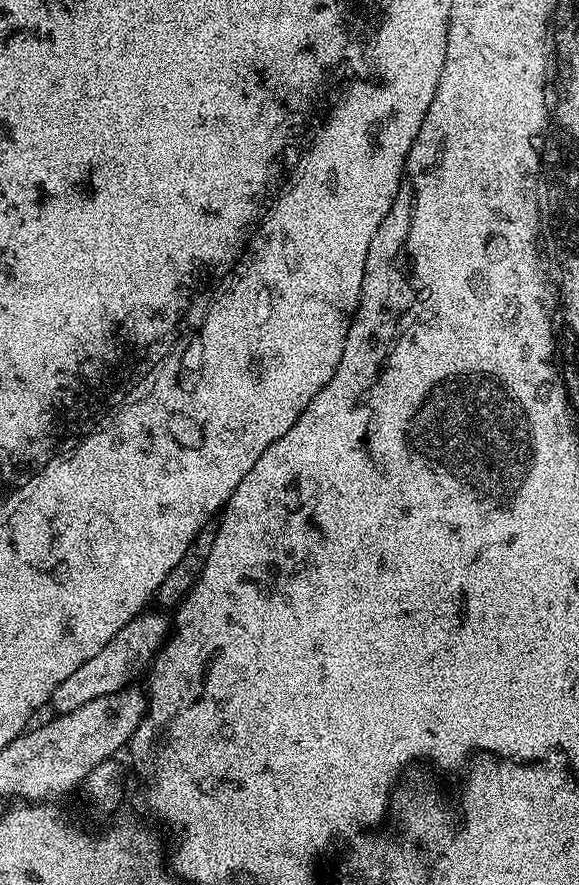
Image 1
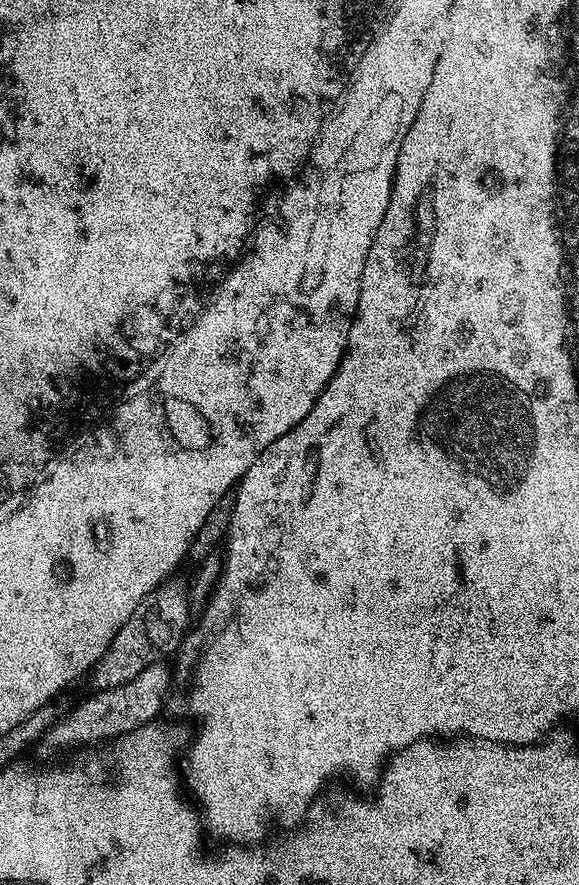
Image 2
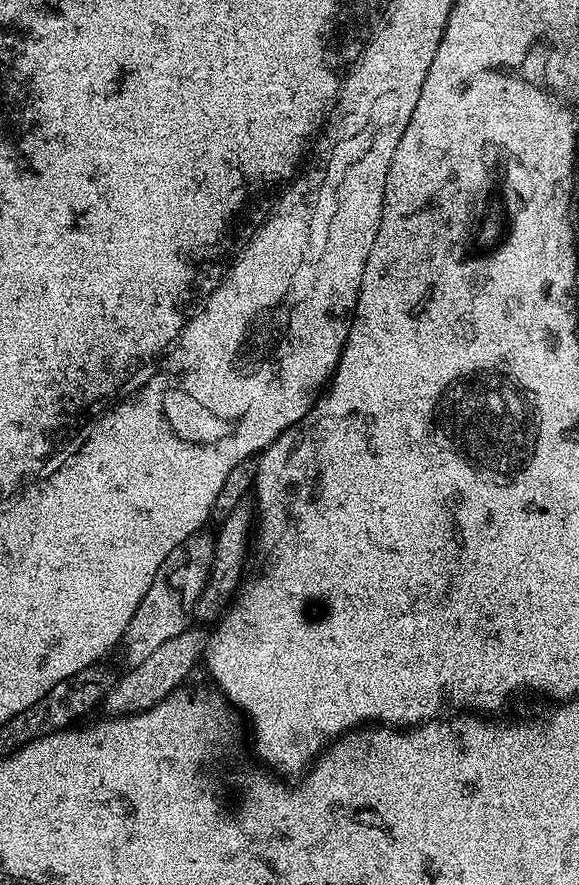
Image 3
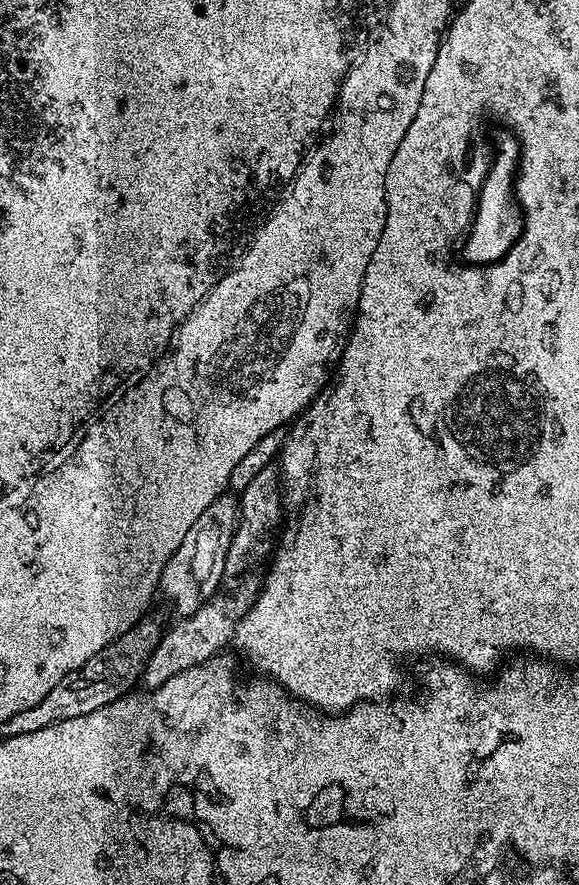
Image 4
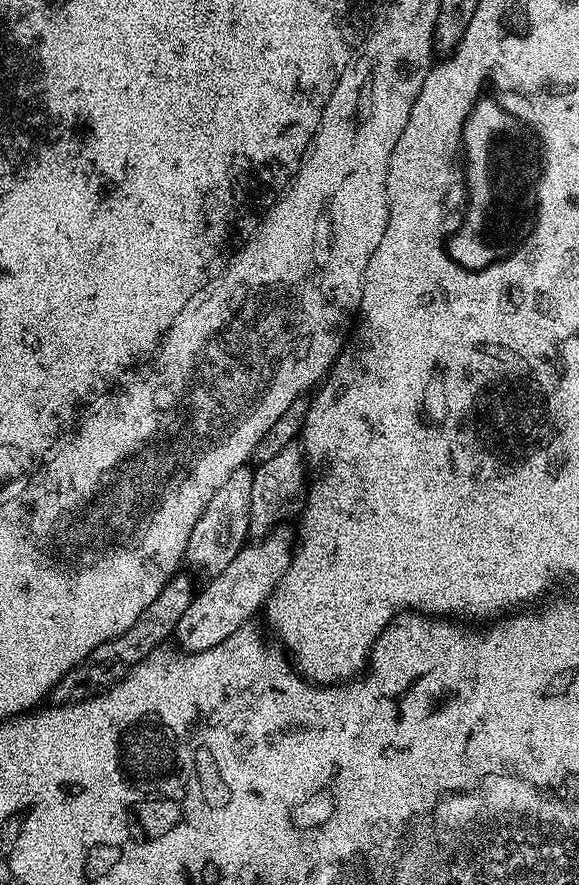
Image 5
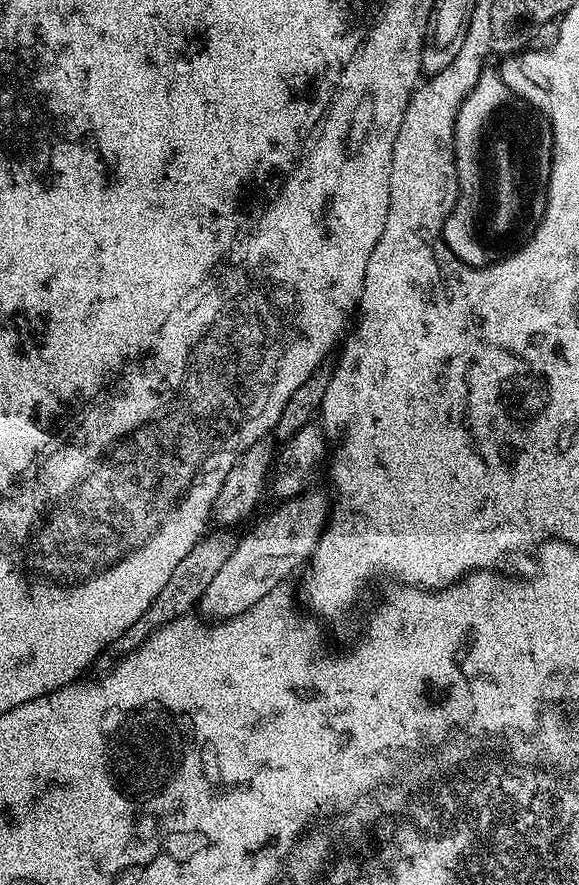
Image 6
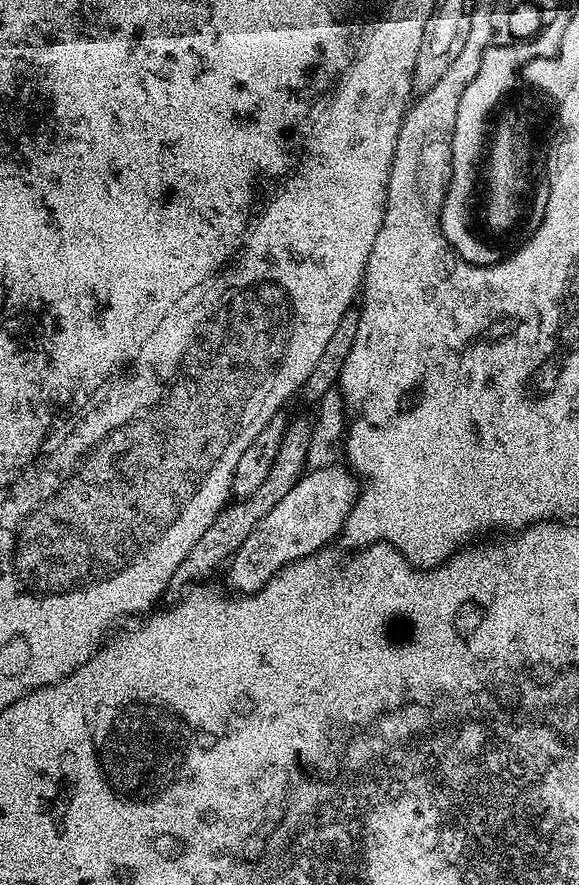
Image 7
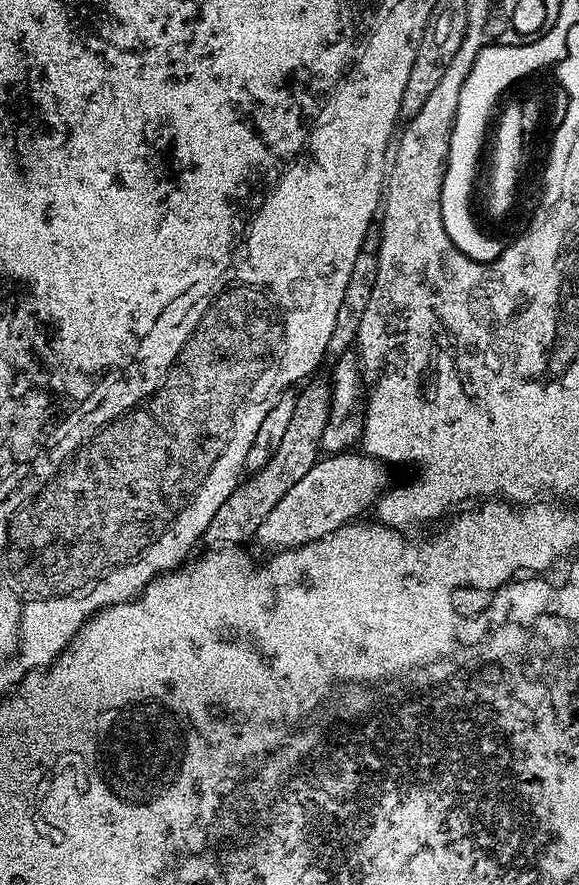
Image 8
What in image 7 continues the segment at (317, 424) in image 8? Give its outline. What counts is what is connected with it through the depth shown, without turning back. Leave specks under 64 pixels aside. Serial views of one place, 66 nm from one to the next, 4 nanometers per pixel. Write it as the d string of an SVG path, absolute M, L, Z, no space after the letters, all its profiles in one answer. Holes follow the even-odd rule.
M298 418L285 427L282 445L278 448L278 455L274 465L270 468L269 477L262 482L262 485L258 486L254 494L245 496L241 500L231 501L219 512L218 518L210 524L206 533L198 538L193 549L182 560L181 565L178 566L177 570L174 570L168 583L167 595L169 597L179 597L185 590L199 585L196 584L199 580L206 579L219 565L221 567L230 560L238 547L242 546L242 542L246 540L254 526L270 514L270 511L274 510L274 506L278 506L279 502L286 498L288 491L294 488L306 470L311 425L309 419L306 421Z

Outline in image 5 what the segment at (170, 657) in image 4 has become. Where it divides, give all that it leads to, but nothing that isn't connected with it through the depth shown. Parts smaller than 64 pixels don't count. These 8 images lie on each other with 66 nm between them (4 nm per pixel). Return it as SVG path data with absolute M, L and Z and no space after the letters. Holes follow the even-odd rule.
M280 526L264 539L245 543L244 548L222 570L222 574L211 577L204 589L197 591L192 597L186 614L182 614L182 622L178 622L174 640L181 644L185 653L201 652L218 646L218 642L226 642L230 634L245 627L256 611L267 605L269 598L276 591L278 582L288 569L294 551L294 536Z

